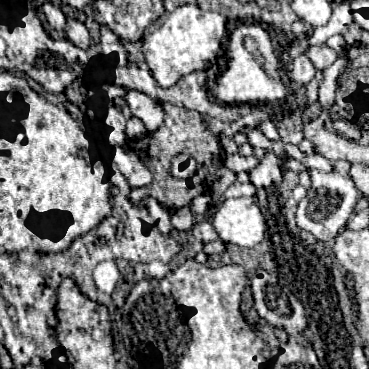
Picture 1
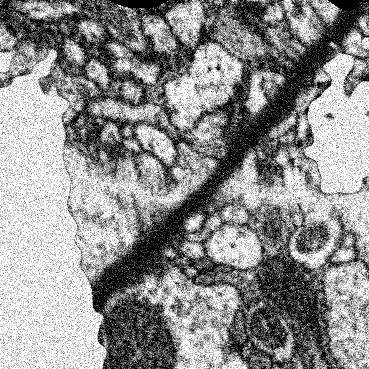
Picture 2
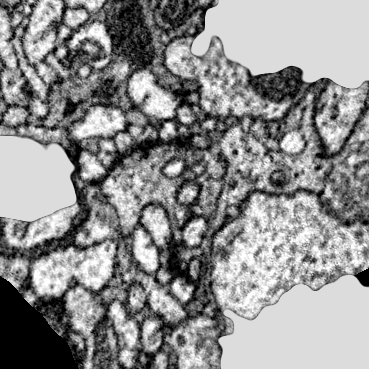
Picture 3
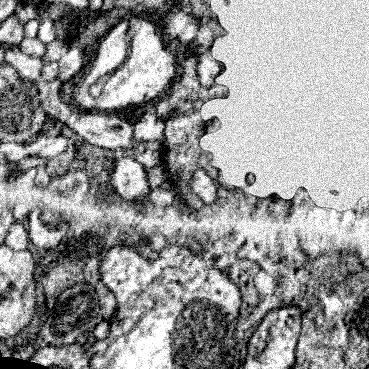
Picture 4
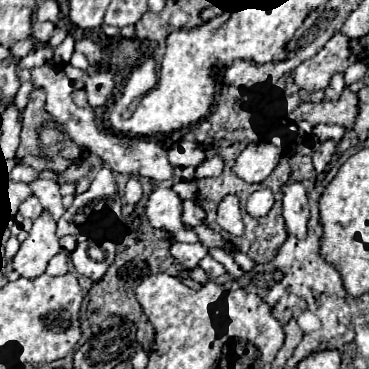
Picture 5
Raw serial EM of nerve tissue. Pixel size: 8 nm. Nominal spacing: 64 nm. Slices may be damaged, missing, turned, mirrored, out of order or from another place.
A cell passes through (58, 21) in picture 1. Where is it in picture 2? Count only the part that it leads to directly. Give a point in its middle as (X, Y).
(75, 54)

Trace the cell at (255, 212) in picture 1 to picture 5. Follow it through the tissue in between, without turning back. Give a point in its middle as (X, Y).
(188, 256)

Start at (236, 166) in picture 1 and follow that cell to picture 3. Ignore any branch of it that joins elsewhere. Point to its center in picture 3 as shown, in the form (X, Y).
(125, 141)

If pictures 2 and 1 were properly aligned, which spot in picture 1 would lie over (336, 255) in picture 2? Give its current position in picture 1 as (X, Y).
(343, 227)

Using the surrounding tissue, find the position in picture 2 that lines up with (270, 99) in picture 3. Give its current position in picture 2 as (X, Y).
(123, 306)

